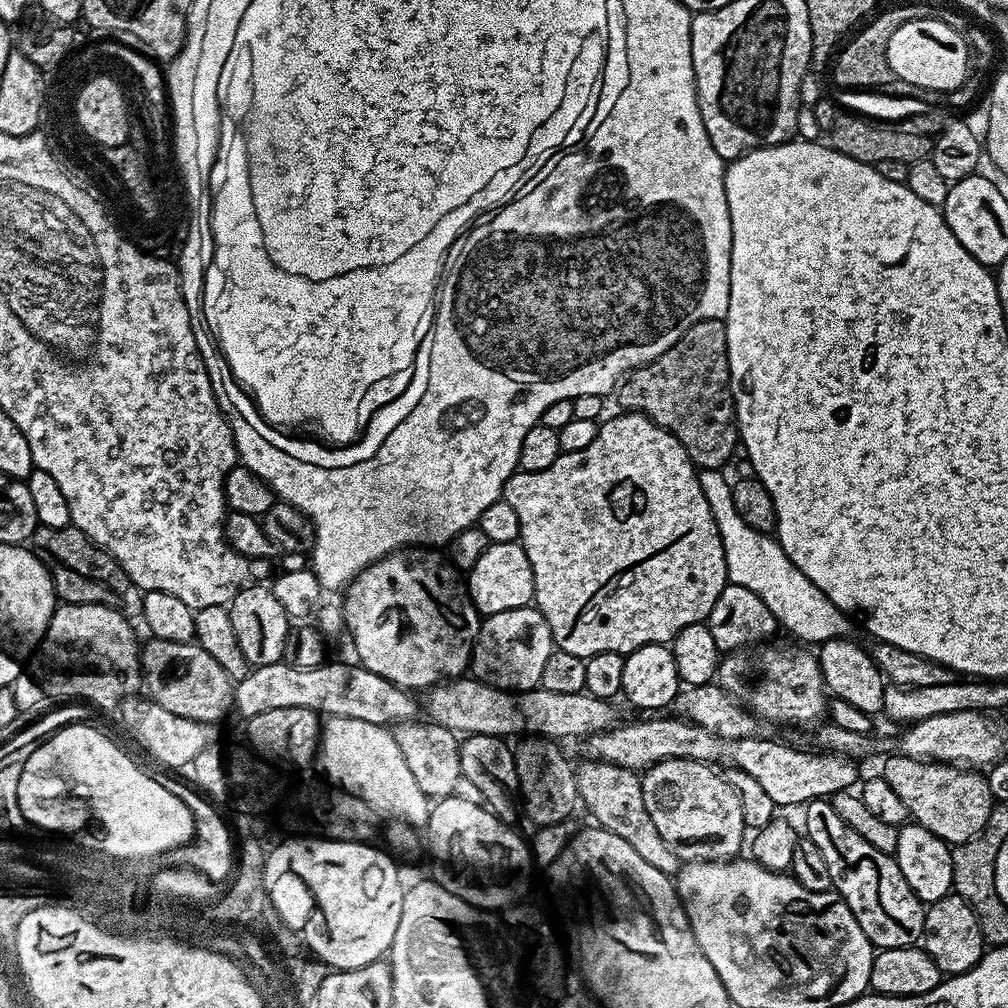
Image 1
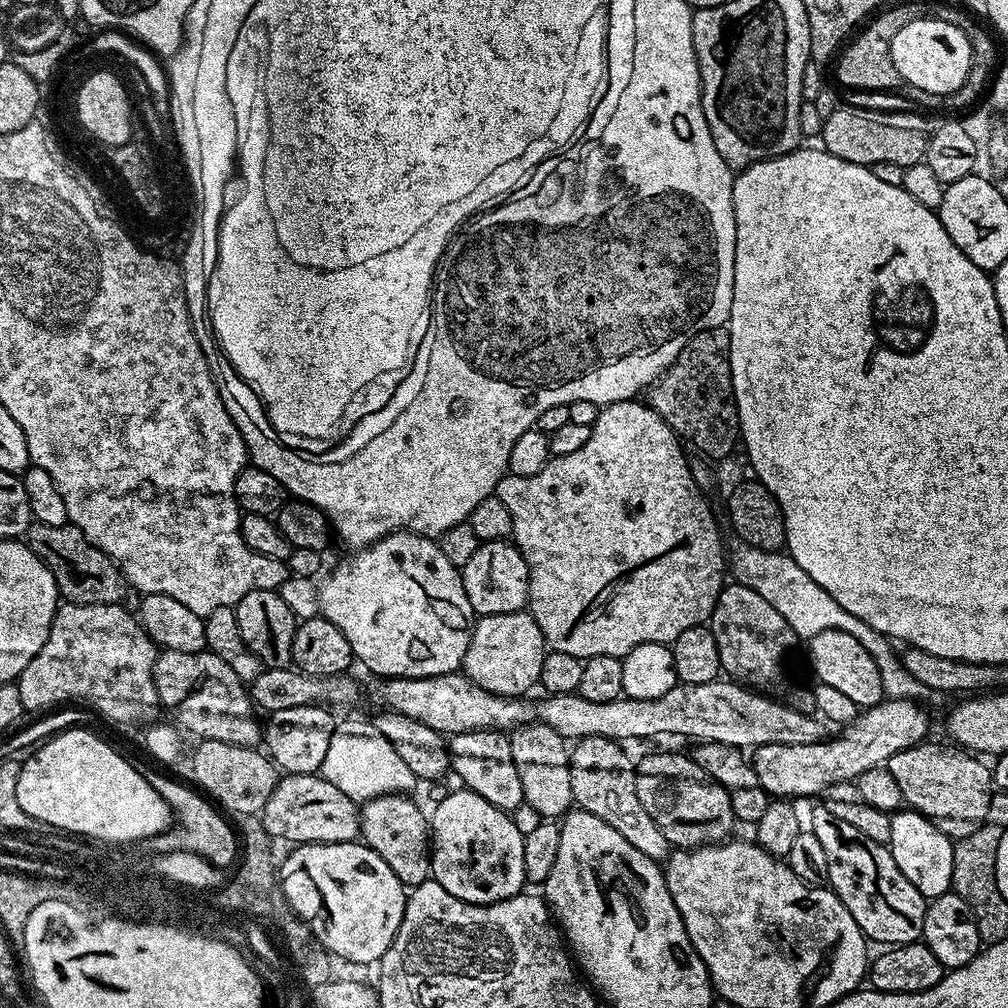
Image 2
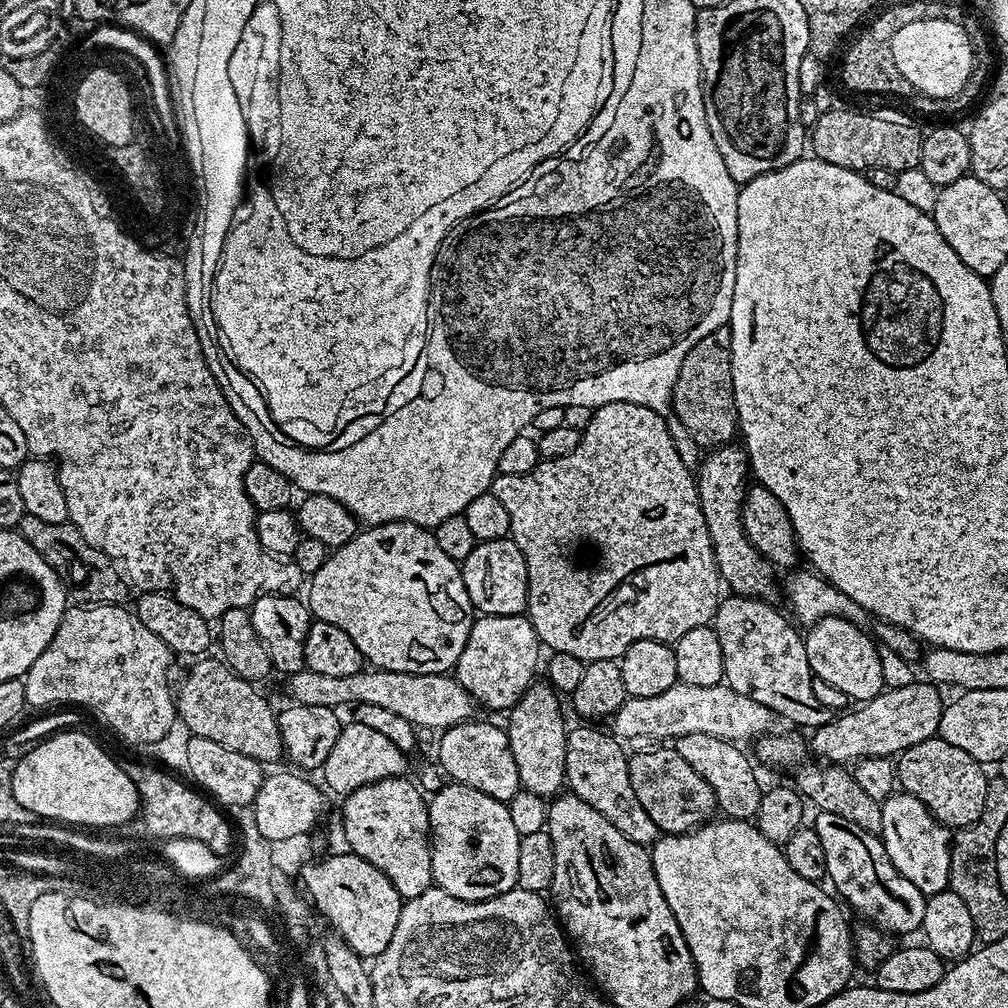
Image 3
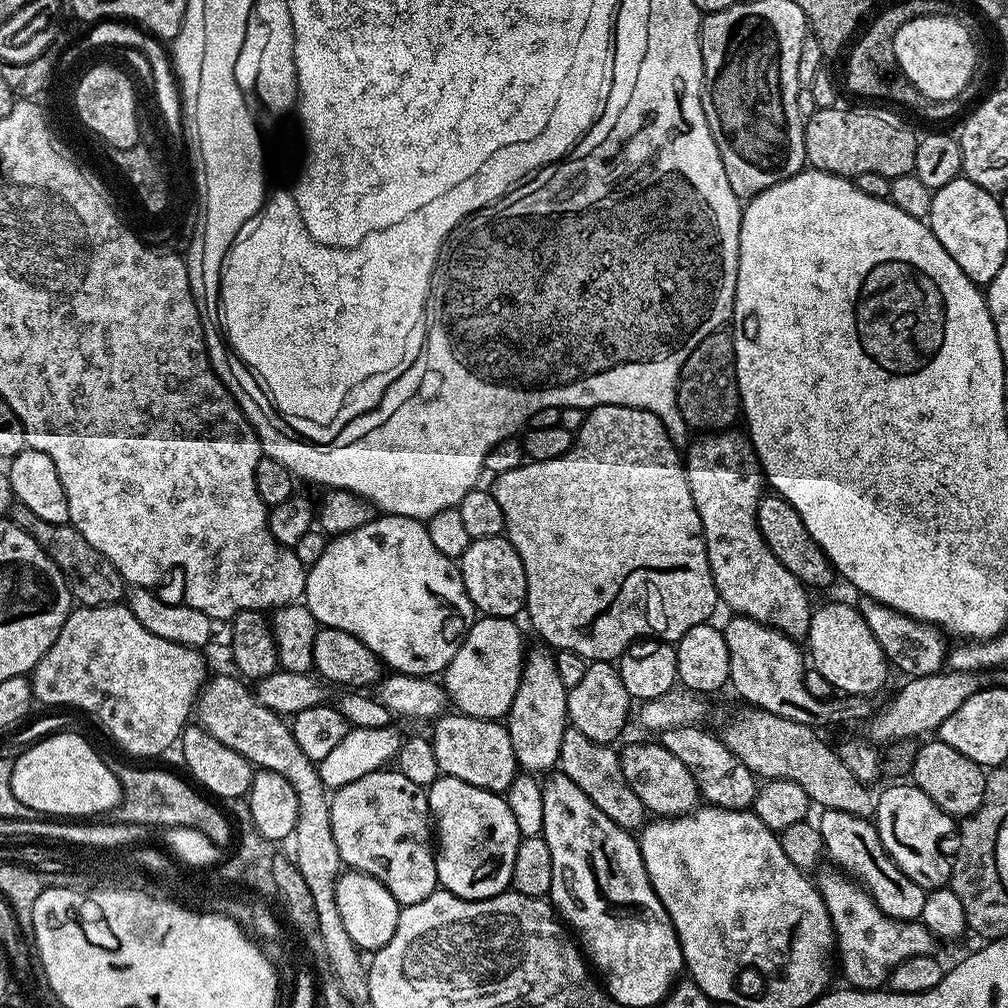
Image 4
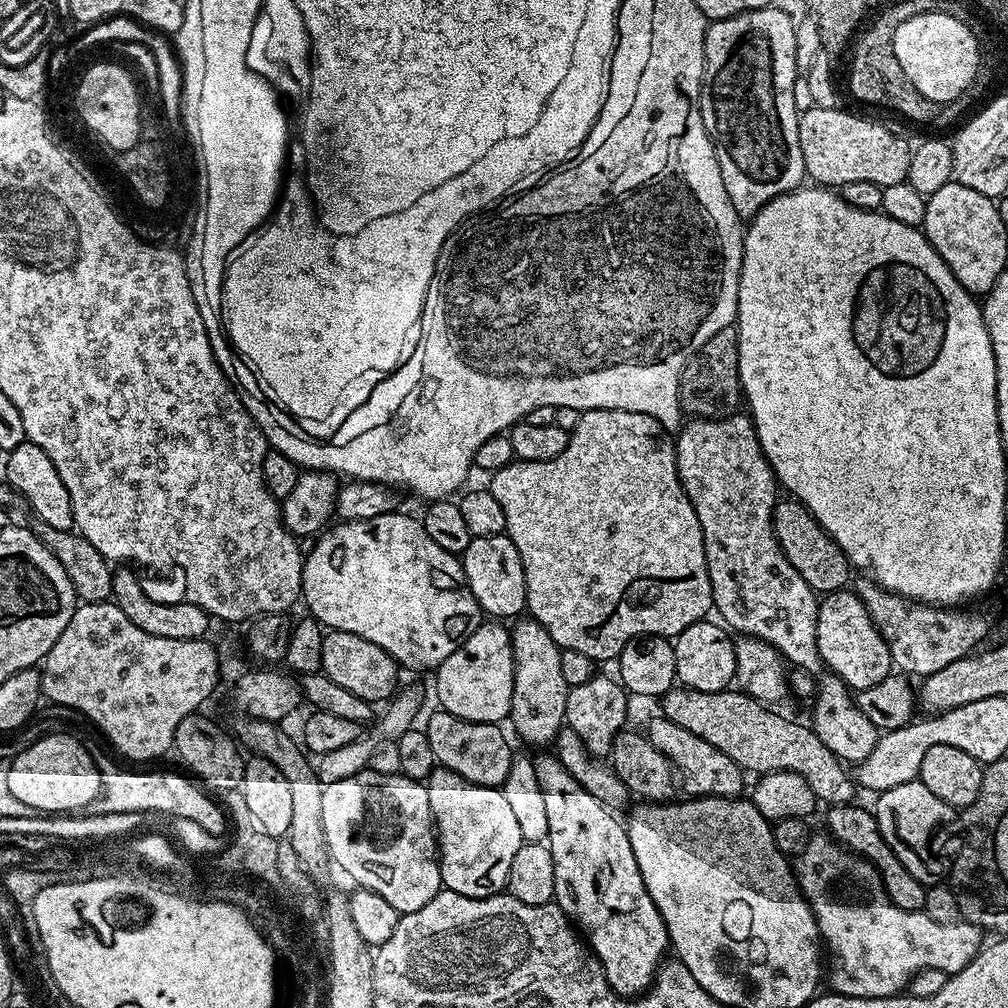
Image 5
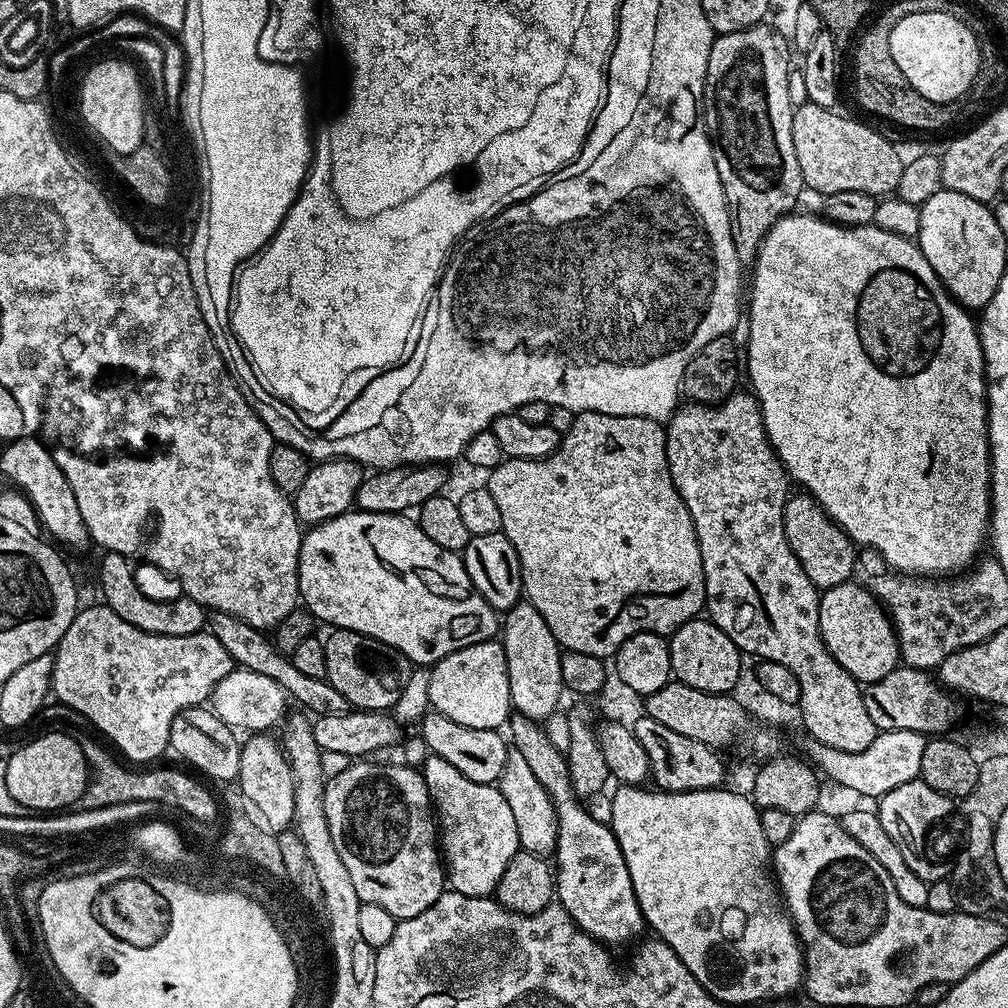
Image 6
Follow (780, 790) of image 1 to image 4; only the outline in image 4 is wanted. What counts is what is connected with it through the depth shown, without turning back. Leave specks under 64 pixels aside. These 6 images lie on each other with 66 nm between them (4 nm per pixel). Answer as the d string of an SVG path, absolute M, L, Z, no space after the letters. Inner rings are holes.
M941 670L929 676L914 676L905 679L904 685L900 688L900 693L885 706L884 709L877 711L875 715L867 721L869 741L877 745L891 745L893 742L912 742L915 736L927 737L935 733L970 698L982 687L981 677L975 672L953 672L951 670ZM880 712L880 713L879 713ZM927 732L932 732L928 733ZM892 740L892 741L891 741Z

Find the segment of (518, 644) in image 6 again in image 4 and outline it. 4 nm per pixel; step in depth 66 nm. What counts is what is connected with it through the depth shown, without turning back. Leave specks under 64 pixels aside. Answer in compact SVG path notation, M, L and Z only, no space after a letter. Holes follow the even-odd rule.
M540 648L533 652L531 649L525 655L518 694L514 694L514 702L506 717L510 746L514 746L517 765L528 774L548 774L559 765L563 732L570 727L567 716L568 689L558 675L556 657L551 651Z

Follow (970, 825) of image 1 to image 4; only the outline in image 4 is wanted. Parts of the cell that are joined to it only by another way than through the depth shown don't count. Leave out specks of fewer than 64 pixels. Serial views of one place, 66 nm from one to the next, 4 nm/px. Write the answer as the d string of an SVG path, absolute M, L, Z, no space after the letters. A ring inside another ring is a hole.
M939 738L929 739L927 742L915 749L915 756L912 757L910 769L911 783L921 788L936 805L947 815L953 818L967 818L982 806L985 789L990 785L990 780L984 777L985 769L978 762L966 758L959 750L946 746Z

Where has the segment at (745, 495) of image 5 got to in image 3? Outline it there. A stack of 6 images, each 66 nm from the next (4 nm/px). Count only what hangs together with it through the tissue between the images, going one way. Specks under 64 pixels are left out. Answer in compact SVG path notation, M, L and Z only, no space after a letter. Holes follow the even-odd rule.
M733 442L724 445L723 448L711 449L703 457L698 469L696 489L700 495L700 505L702 506L702 514L706 518L706 526L710 530L710 538L716 555L716 569L720 572L721 581L727 587L729 584L732 587L729 589L735 595L753 596L764 601L771 601L773 599L772 595L778 592L778 584L776 588L776 580L772 577L772 572L774 573L773 565L769 564L768 559L758 550L754 550L754 546L750 542L750 538L746 538L746 530L742 526L742 506L744 505L744 494L749 480L750 465L747 451L739 443Z

